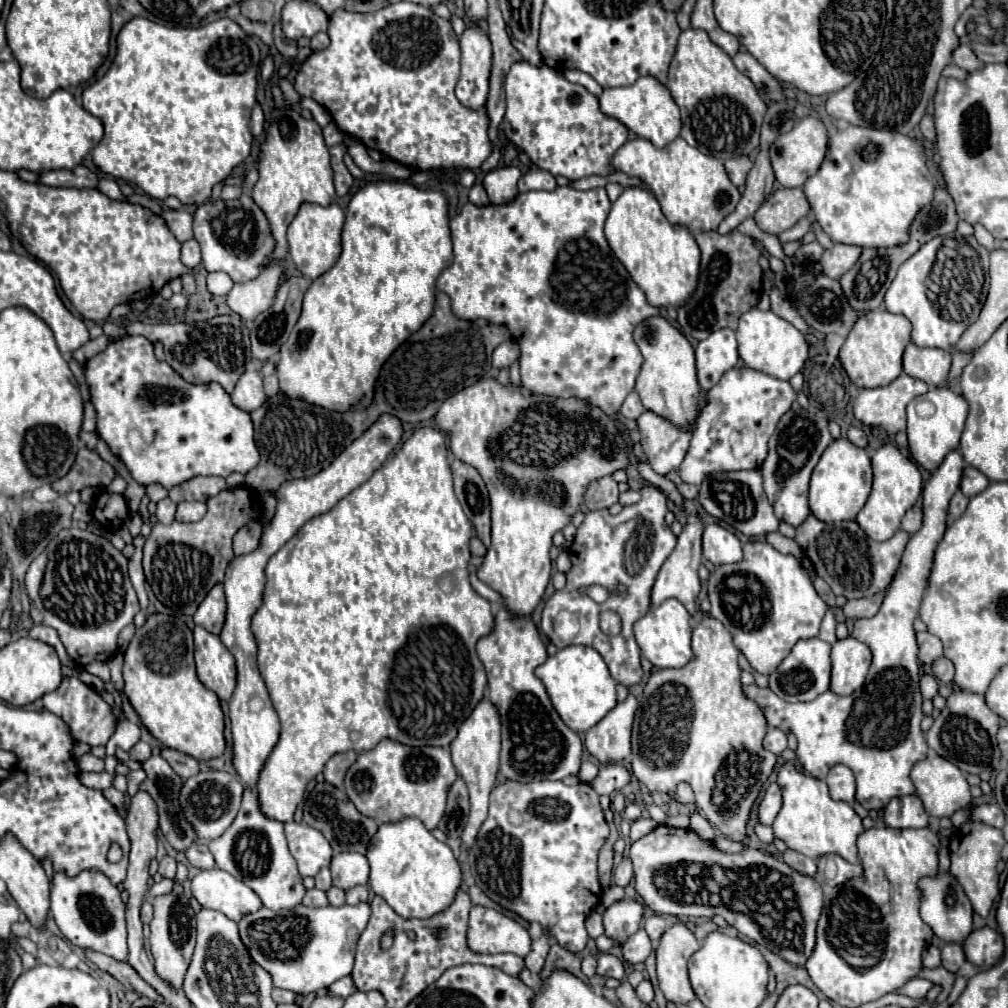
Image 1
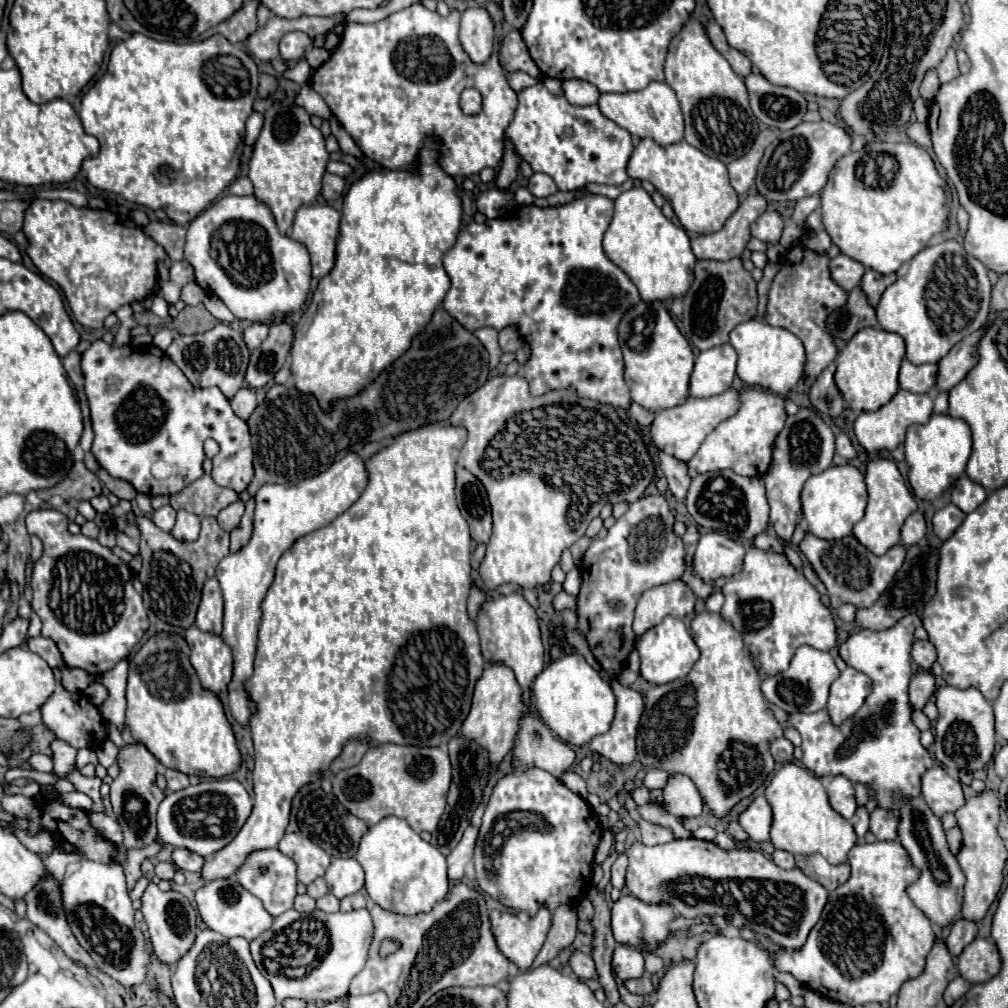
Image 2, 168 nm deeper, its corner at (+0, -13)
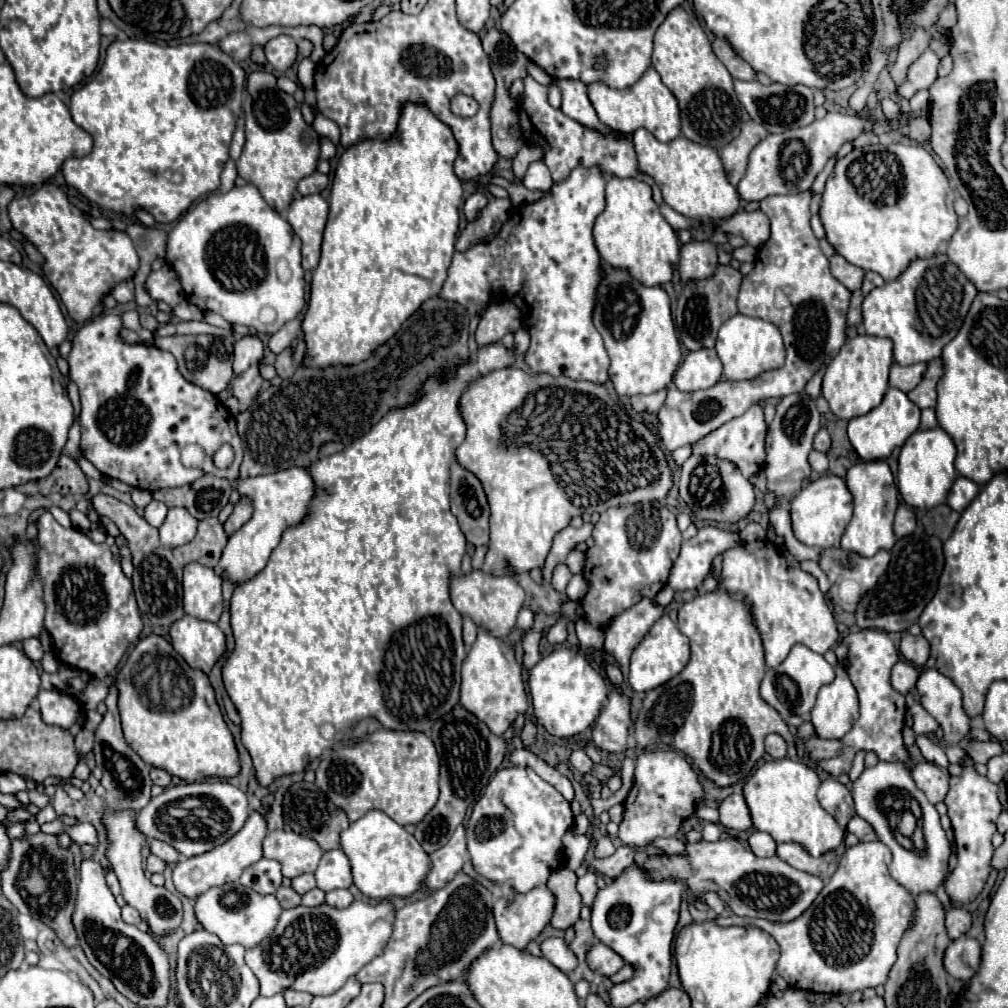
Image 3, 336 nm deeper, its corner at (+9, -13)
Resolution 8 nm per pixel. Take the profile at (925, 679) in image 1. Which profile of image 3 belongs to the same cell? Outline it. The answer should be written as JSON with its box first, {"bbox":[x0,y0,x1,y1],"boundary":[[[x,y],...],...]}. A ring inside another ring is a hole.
{"bbox":[891,660,917,694],"boundary":[[[899,660],[893,670],[891,670],[891,684],[895,690],[899,690],[901,694],[907,694],[917,682],[917,668]]]}

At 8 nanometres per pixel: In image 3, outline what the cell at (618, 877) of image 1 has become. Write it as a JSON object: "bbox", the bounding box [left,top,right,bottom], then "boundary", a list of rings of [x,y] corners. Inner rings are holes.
{"bbox":[595,834,615,856],"boundary":[[[603,834],[599,840],[597,840],[597,846],[595,846],[595,856],[611,856],[615,852],[615,846],[613,842],[609,840],[607,834]]]}

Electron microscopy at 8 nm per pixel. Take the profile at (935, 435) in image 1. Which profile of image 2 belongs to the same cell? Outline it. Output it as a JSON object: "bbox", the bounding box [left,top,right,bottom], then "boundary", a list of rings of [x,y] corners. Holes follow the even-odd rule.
{"bbox":[906,414,970,500],"boundary":[[[932,414],[926,424],[912,424],[906,432],[906,462],[908,482],[914,494],[922,500],[934,500],[944,494],[964,472],[966,460],[970,458],[970,426],[950,414]]]}

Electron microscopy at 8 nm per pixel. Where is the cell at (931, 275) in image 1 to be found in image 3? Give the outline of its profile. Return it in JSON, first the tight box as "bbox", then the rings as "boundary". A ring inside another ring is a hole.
{"bbox":[863,254,977,366],"boundary":[[[937,254],[933,258],[923,258],[923,260],[913,260],[913,264],[907,268],[907,272],[893,282],[887,282],[883,288],[875,288],[869,292],[863,300],[863,328],[869,336],[885,336],[891,338],[895,348],[893,348],[893,358],[901,366],[917,364],[917,362],[931,362],[941,356],[941,348],[953,340],[953,336],[959,332],[963,318],[969,310],[971,300],[977,296],[977,290],[973,284],[961,276],[961,270],[955,264],[949,264],[949,258],[945,254]]]}

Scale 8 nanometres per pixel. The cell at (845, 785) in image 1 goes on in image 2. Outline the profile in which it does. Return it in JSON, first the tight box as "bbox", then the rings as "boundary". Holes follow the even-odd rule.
{"bbox":[828,776,856,820],"boundary":[[[836,776],[828,788],[828,798],[830,798],[830,806],[842,814],[846,820],[850,820],[854,816],[854,810],[856,810],[856,800],[854,800],[854,784],[844,778],[844,776]]]}

